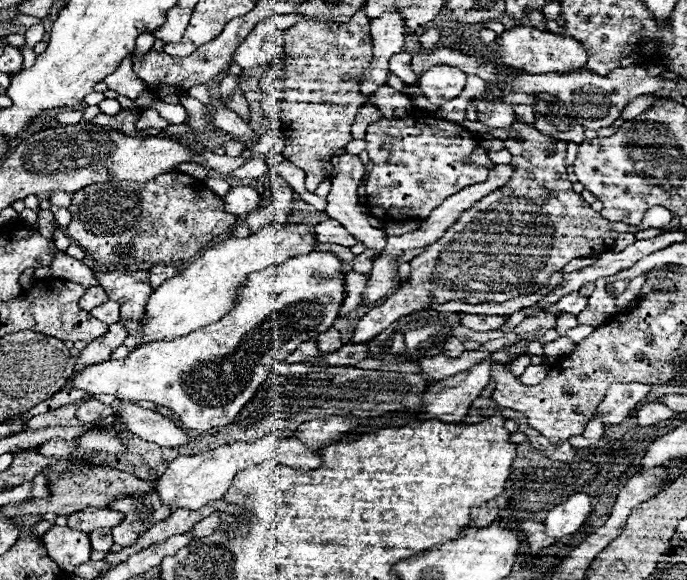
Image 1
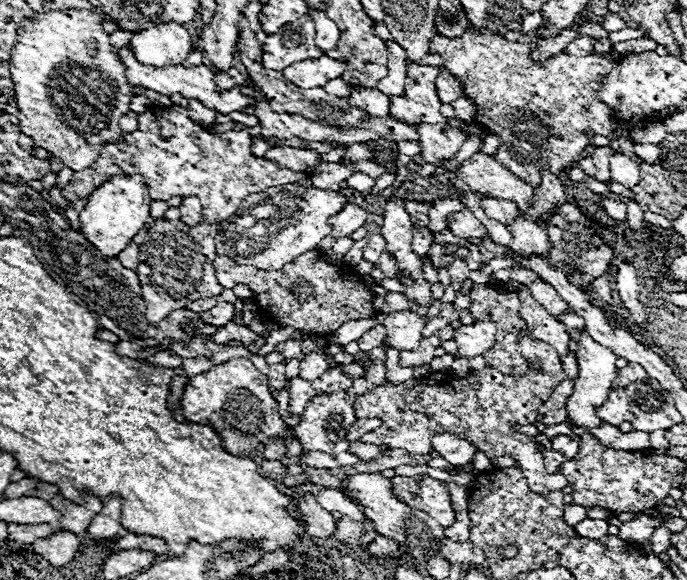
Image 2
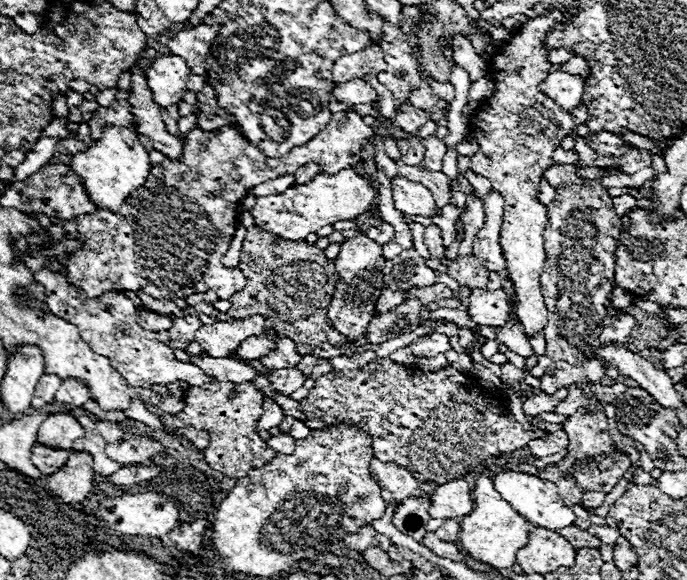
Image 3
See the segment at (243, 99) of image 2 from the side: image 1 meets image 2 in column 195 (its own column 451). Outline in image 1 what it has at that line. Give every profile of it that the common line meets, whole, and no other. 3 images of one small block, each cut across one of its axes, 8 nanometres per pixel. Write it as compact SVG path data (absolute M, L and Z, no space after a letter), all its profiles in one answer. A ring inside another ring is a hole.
M436 64L420 76L418 86L422 88L422 94L434 106L442 106L446 100L460 96L462 88L466 84L466 78L468 78L468 74L464 74L462 70L458 70L454 66Z

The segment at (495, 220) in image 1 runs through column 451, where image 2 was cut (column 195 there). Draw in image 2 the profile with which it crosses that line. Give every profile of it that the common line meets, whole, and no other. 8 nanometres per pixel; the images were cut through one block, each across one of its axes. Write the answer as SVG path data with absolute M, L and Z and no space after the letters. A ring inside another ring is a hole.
M156 220L148 228L148 236L144 244L140 244L140 264L138 278L142 288L142 298L146 302L146 318L152 326L158 326L172 310L186 308L186 304L196 302L200 298L214 298L224 288L216 280L214 272L214 238L218 234L216 224L208 224L202 220L198 226L188 228L184 222L174 220Z

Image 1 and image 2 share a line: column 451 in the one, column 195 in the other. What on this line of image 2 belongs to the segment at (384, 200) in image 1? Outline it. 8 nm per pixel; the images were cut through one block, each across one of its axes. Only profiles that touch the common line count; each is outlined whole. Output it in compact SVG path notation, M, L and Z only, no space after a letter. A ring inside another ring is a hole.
M154 108L138 118L138 130L124 136L122 144L106 144L100 150L100 158L88 168L74 172L62 196L70 202L88 198L100 184L114 175L140 174L148 184L152 200L168 200L172 196L198 196L204 208L204 220L220 224L228 216L236 214L244 198L252 192L262 192L268 186L302 184L310 186L306 172L294 172L280 168L276 162L256 158L250 152L250 136L244 124L236 124L234 130L224 134L212 134L186 116L186 108Z

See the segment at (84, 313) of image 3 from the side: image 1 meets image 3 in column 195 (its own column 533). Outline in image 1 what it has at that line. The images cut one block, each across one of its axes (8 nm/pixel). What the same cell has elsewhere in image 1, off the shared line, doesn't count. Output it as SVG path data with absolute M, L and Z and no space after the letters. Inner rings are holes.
M532 364L532 366L528 366L524 370L524 374L520 376L520 382L526 384L526 386L536 386L538 382L542 382L546 378L546 374L548 374L548 366L546 364L538 364L538 366Z

